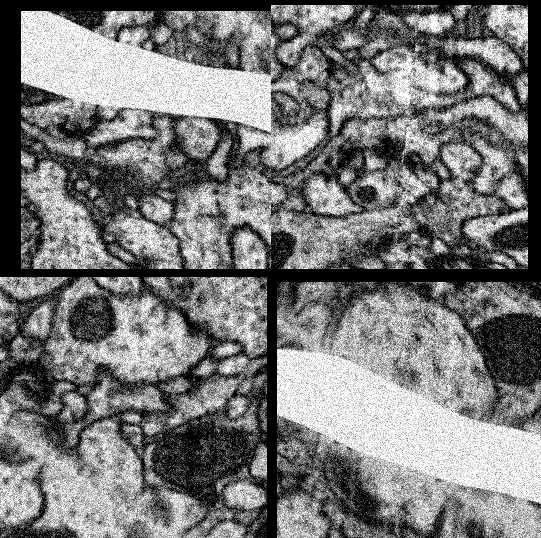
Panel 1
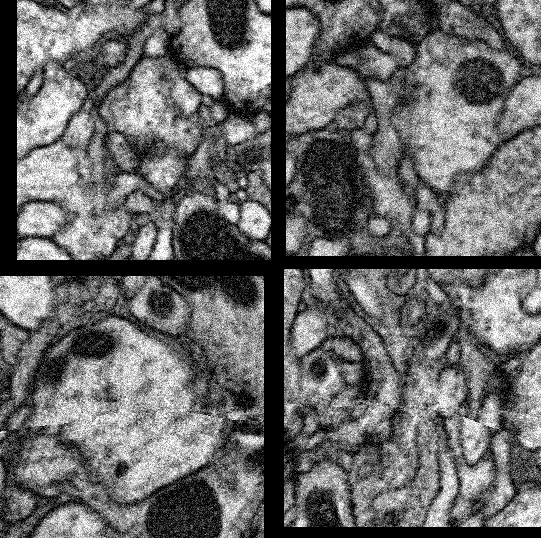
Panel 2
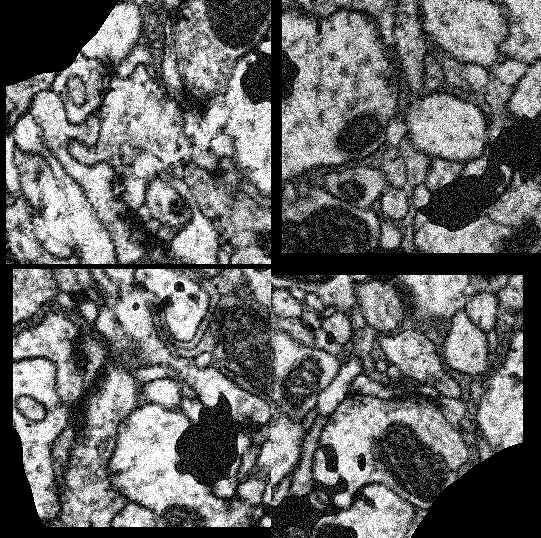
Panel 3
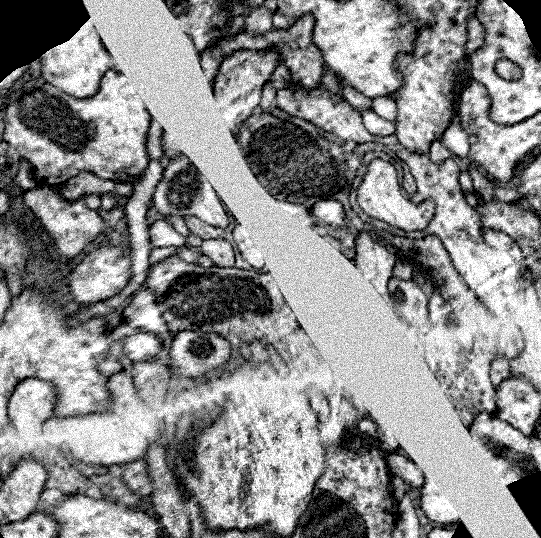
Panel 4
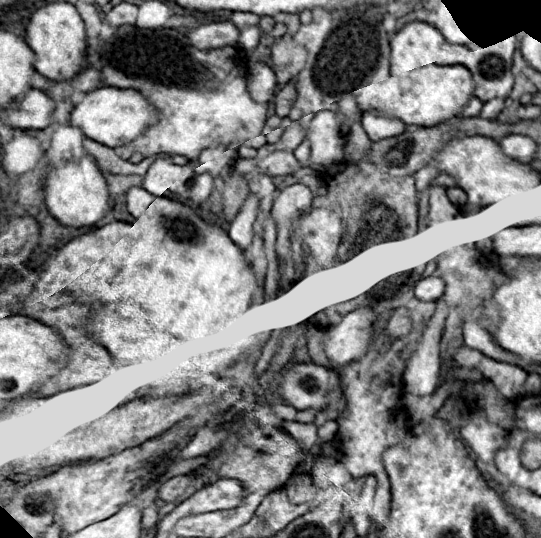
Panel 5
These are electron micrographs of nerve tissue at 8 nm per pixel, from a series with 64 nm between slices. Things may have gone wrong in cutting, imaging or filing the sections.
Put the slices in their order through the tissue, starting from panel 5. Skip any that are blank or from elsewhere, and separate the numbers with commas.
5, 3, 4, 1, 2

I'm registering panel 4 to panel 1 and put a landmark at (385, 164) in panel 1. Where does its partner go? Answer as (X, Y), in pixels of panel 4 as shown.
(432, 298)

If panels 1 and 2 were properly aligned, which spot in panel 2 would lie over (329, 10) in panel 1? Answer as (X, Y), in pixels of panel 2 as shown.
(497, 322)

